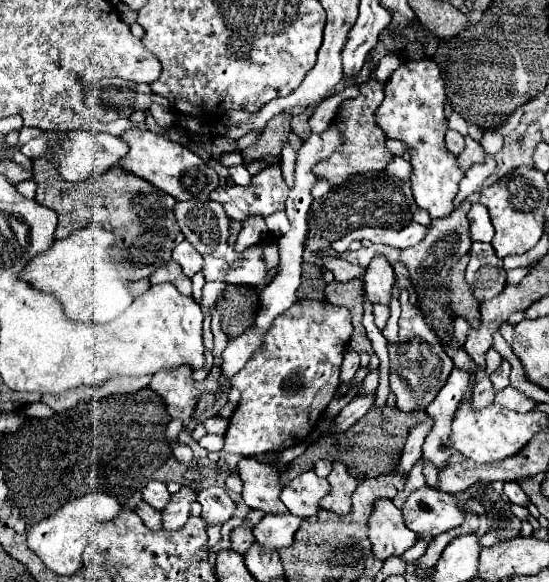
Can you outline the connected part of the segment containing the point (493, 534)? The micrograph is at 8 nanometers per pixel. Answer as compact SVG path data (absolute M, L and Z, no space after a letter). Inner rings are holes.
M483 483L479 501L483 501L487 509L485 515L489 519L489 531L483 537L479 537L479 543L483 543L483 547L491 547L499 541L513 539L521 533L521 521L507 509L509 501L503 497L505 495L493 491L489 483Z

